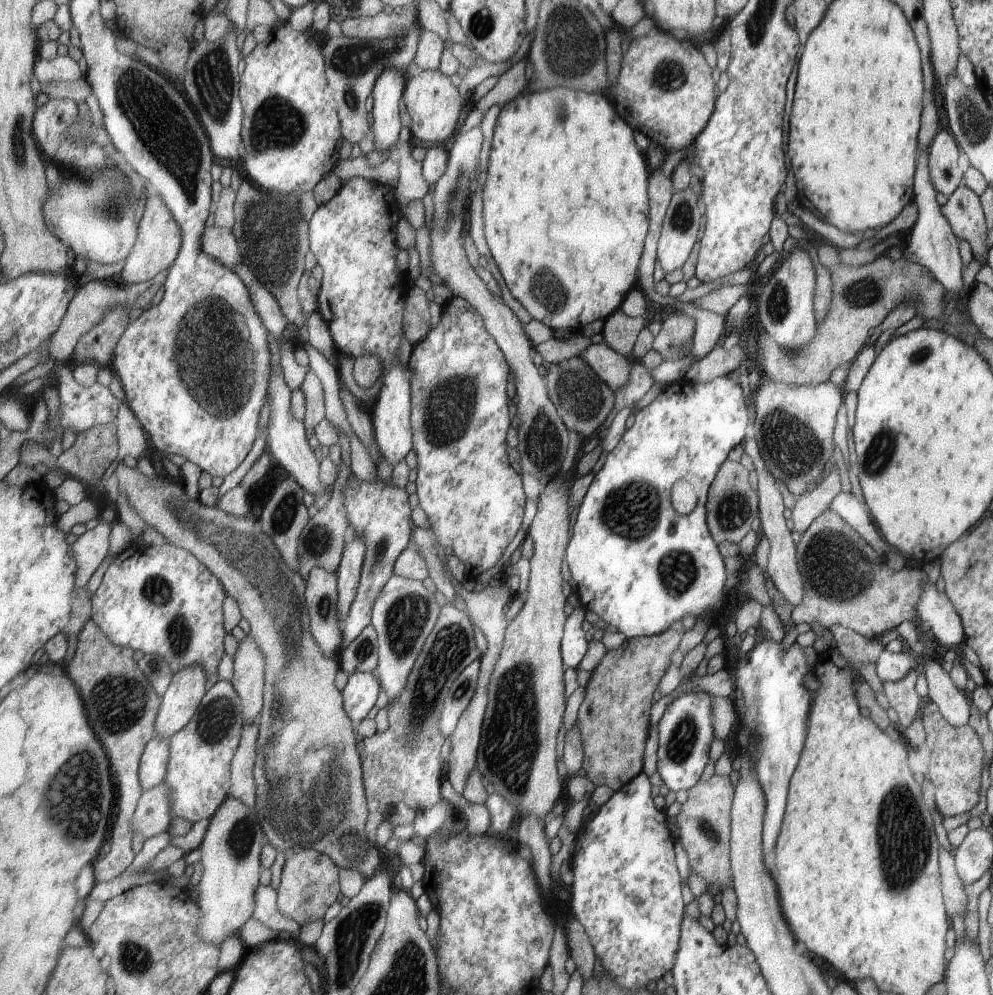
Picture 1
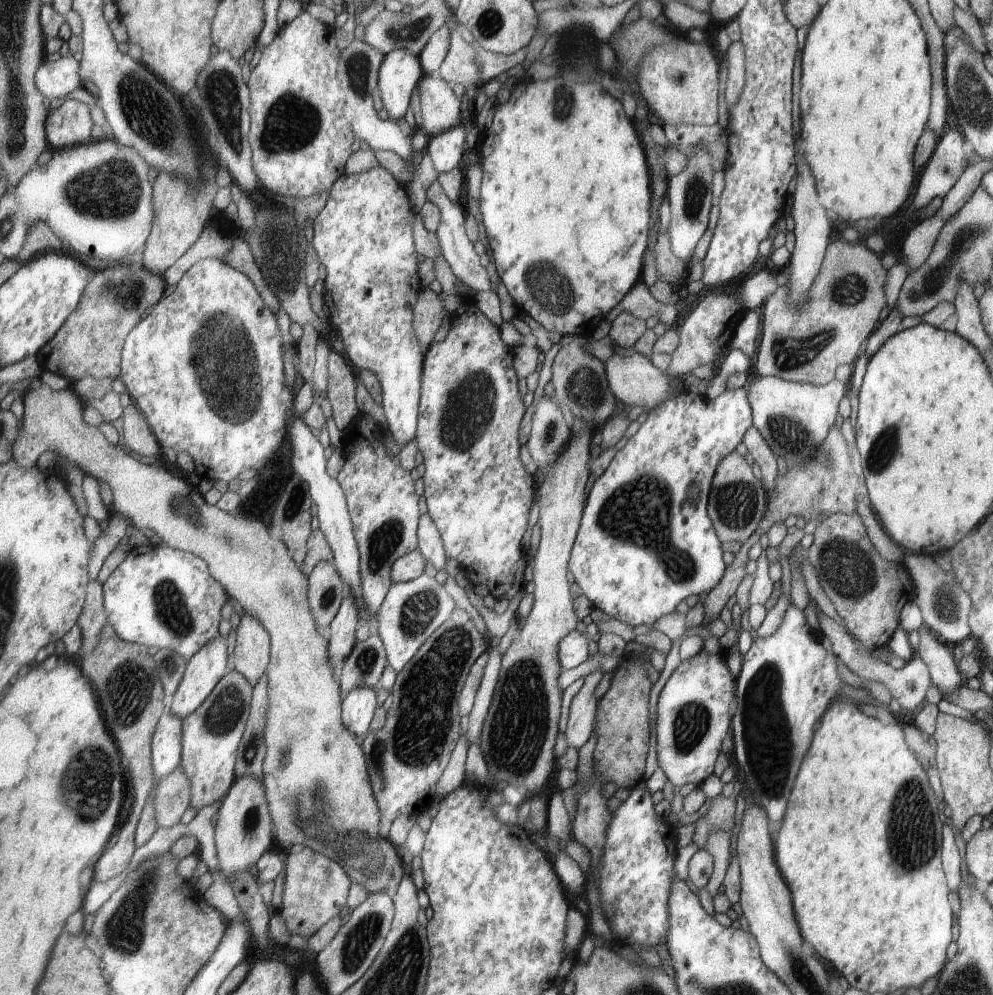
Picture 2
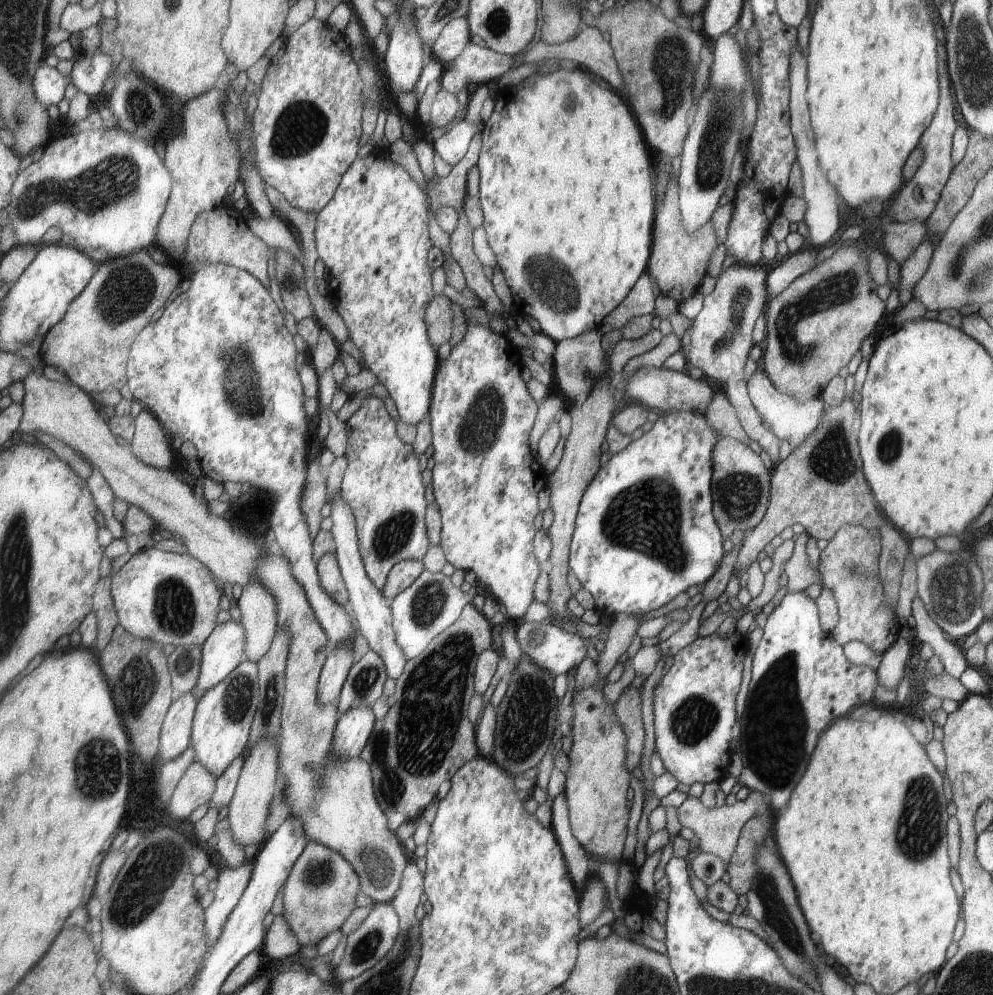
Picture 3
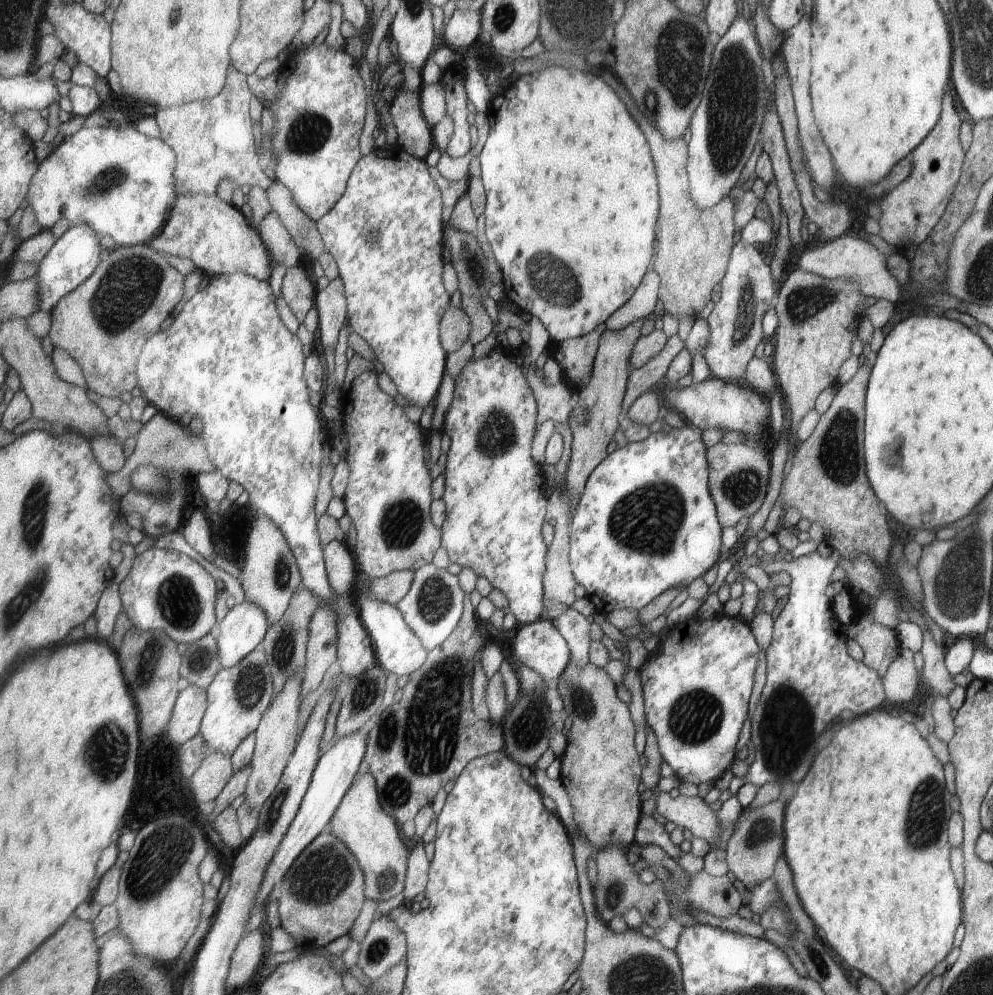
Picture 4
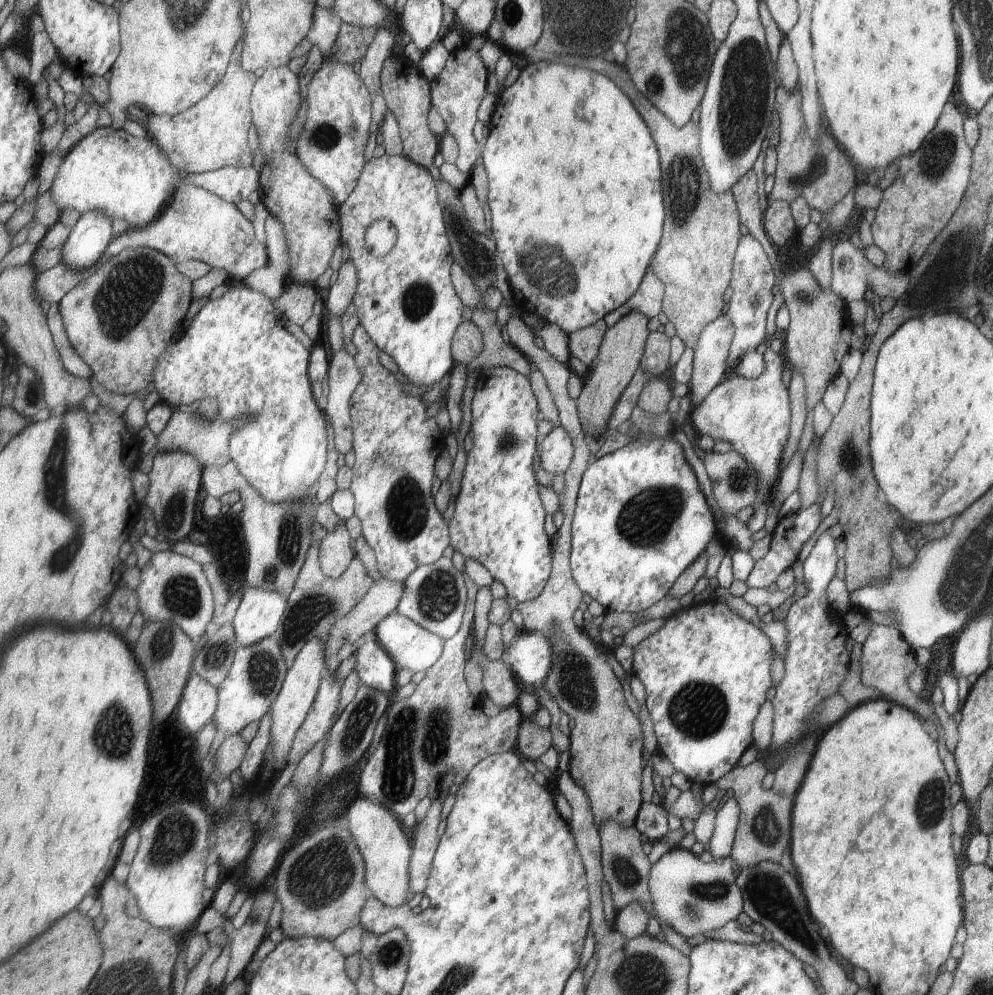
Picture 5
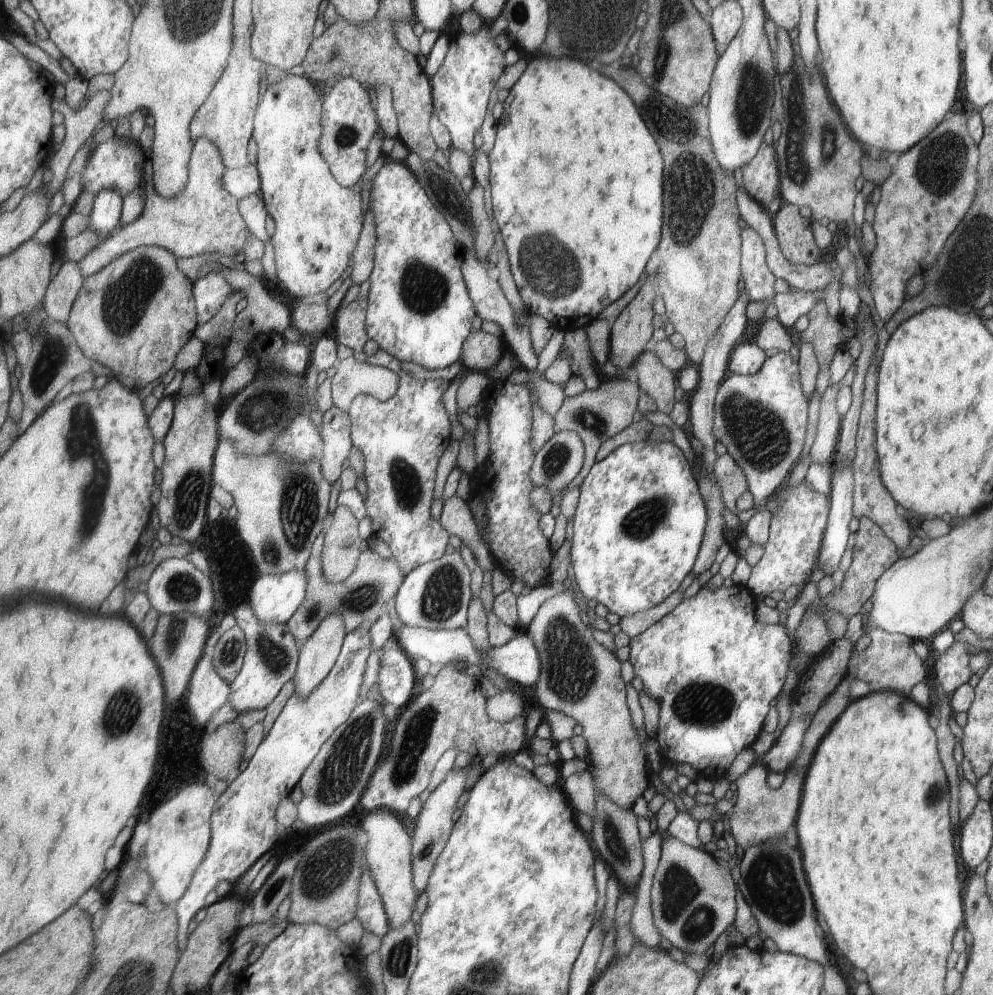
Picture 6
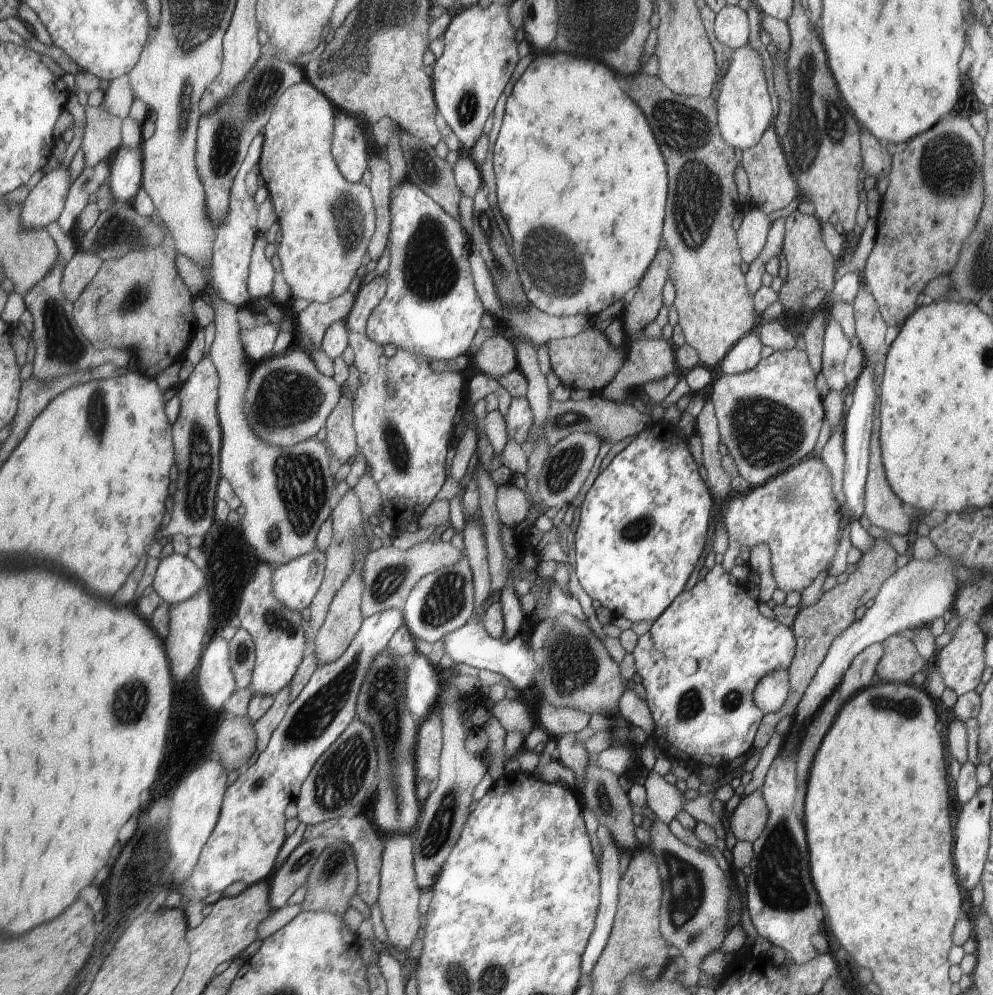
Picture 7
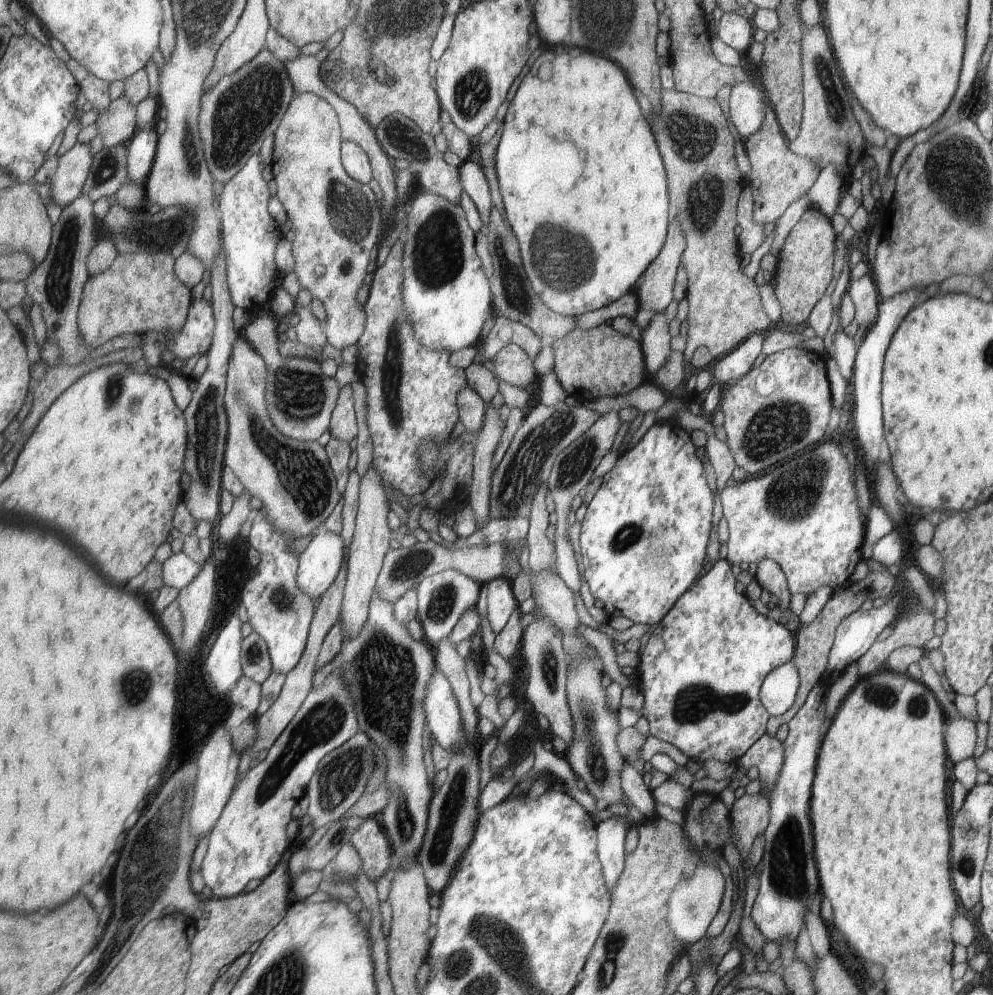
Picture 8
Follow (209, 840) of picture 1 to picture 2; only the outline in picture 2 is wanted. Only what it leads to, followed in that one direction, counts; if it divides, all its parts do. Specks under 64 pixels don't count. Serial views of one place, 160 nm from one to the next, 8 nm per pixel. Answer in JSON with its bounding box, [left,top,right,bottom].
[216,776,276,884]

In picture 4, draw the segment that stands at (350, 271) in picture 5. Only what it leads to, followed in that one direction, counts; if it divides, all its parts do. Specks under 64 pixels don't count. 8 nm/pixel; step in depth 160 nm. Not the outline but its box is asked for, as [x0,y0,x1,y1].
[316,276,348,349]

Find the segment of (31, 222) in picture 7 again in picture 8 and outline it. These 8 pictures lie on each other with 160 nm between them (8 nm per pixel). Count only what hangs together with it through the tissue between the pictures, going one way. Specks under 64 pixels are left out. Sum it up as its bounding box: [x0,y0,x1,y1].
[50,143,93,208]

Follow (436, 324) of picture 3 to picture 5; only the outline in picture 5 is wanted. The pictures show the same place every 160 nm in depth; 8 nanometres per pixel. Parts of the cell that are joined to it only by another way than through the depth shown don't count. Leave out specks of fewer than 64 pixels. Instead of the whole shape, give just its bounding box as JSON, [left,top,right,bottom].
[452,320,484,365]

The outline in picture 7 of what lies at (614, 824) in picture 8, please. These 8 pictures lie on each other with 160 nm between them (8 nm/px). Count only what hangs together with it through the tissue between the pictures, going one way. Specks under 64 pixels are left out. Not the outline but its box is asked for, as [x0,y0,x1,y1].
[581,825,620,978]

